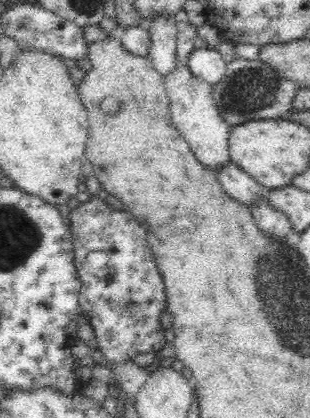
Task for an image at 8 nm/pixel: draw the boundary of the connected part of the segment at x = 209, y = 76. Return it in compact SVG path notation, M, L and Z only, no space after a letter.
M193 48L187 56L187 68L195 75L195 78L204 80L210 85L215 85L227 70L227 62L221 57L215 48Z

